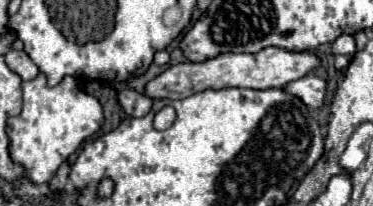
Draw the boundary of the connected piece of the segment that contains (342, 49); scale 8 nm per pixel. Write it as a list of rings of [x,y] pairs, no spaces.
[[[345,34],[345,36],[339,36],[335,42],[333,42],[333,54],[347,54],[347,56],[353,56],[355,52],[355,40],[351,34]]]

